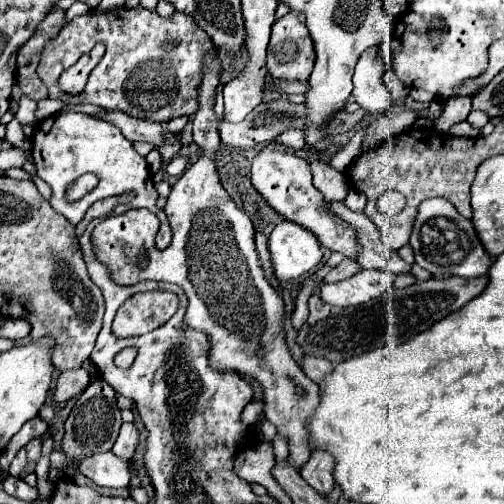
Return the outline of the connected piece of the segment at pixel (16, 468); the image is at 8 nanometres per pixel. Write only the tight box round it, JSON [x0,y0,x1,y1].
[10,449,26,477]

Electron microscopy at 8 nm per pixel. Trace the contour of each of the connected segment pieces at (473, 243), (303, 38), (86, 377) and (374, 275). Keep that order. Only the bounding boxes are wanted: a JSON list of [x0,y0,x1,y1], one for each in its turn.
[[410,199,492,277],[268,11,314,81],[56,367,90,403],[320,269,392,307]]

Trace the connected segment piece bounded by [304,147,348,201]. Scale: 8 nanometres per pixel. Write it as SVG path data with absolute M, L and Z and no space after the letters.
M306 147L306 161L310 163L312 175L314 175L314 187L322 191L326 201L342 201L348 193L348 185L344 181L344 175L330 165L324 165L316 155L320 153L316 147Z

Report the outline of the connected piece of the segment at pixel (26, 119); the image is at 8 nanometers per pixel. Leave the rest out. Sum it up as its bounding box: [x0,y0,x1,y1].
[16,95,36,125]

